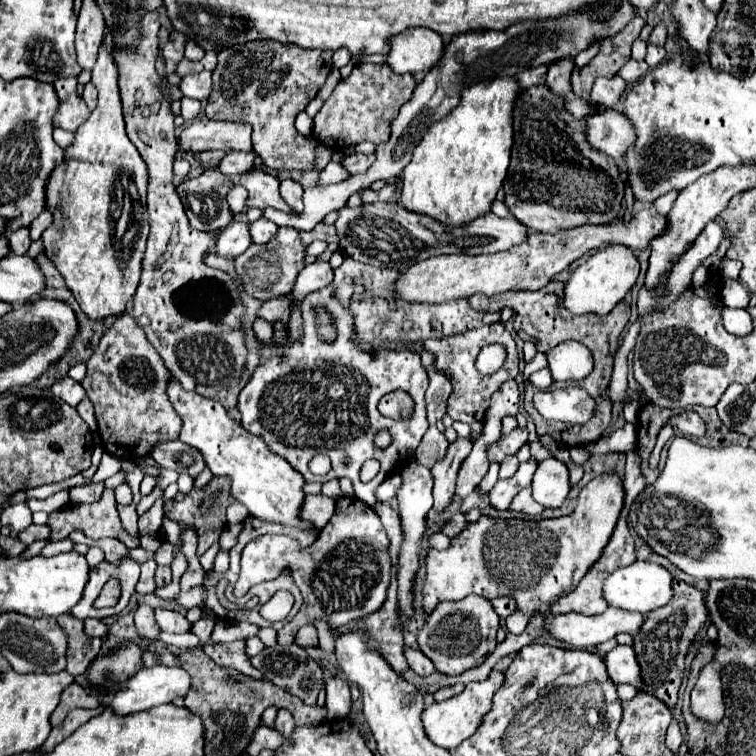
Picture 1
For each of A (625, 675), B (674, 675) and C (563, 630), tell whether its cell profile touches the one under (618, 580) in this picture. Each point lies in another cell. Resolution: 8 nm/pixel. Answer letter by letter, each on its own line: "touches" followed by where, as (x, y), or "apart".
A: apart
B: touches (666, 603)
C: touches (626, 609)

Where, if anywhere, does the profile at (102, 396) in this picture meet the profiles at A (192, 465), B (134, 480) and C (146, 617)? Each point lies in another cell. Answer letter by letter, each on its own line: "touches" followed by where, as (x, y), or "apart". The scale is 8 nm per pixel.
A: touches (160, 441)
B: touches (128, 460)
C: apart

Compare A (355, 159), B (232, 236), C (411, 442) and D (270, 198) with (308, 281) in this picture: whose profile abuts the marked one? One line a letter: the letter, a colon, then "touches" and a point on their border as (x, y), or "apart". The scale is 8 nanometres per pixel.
A: apart
B: apart
C: touches (315, 289)
D: apart

